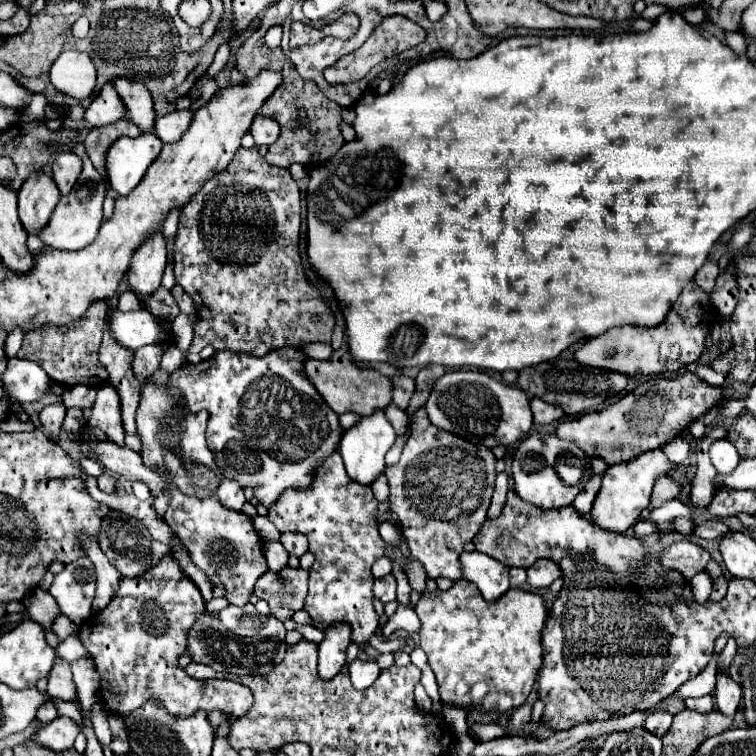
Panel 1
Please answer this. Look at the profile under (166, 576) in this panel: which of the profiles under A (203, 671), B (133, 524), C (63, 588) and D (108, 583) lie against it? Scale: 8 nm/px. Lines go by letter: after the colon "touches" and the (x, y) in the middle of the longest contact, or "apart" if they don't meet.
A: touches (198, 678)
B: touches (148, 570)
C: touches (86, 619)
D: touches (111, 599)

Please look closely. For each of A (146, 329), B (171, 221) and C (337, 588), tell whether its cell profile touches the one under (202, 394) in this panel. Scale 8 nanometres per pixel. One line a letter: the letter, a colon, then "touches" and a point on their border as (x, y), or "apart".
A: apart
B: apart
C: touches (304, 489)

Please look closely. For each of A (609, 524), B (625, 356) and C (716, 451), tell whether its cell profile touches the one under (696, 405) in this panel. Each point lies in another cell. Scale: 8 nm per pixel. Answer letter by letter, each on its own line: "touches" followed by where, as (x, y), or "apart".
A: touches (635, 457)
B: touches (664, 374)
C: apart

